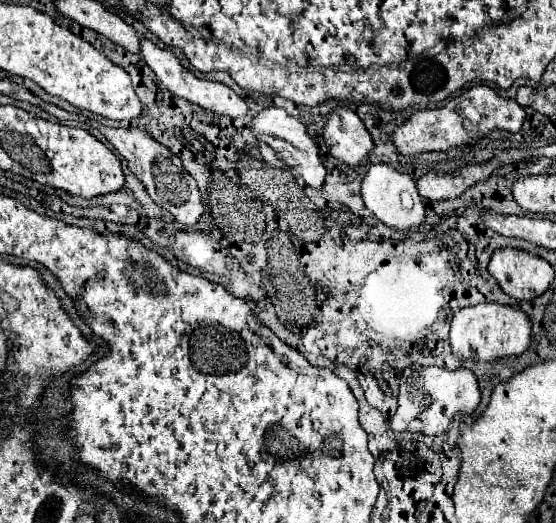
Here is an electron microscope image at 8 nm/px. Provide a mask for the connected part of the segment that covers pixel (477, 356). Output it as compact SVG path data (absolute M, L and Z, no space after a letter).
M484 302L462 308L454 314L450 328L450 346L460 360L474 358L478 362L494 362L500 358L520 356L530 346L530 330L532 324L522 310L496 302Z

